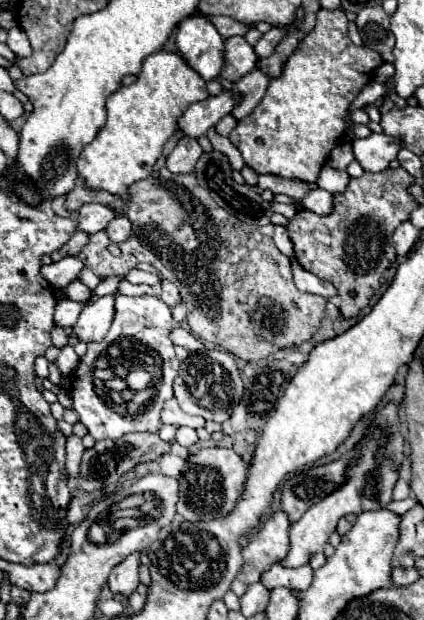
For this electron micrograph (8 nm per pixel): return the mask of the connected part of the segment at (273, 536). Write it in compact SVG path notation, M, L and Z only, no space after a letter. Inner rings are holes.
M282 510L274 512L264 524L258 528L254 536L248 538L248 542L242 548L244 556L244 568L232 582L232 592L236 596L242 596L246 588L260 580L260 576L276 562L284 560L290 550L290 522L288 514Z

